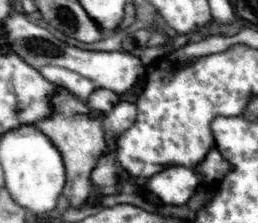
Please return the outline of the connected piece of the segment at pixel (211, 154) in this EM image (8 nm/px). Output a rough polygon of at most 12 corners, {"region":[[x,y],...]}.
{"region":[[215,146],[195,168],[209,184],[219,182],[229,164]]}

